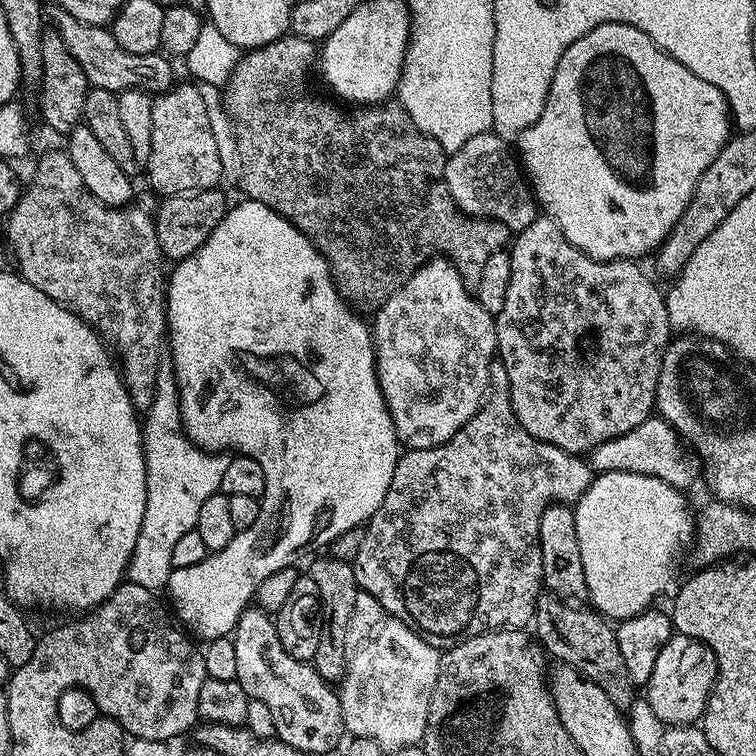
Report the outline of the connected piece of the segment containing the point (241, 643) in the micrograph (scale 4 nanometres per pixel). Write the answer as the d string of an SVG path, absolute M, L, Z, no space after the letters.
M255 606L244 609L238 618L236 631L231 635L238 657L237 682L268 711L275 735L282 742L305 754L328 752L340 736L345 735L337 689L323 680L311 662L286 654L282 638L278 638L276 621L269 613Z

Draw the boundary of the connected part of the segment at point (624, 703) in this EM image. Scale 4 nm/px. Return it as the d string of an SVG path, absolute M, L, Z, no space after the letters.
M541 591L536 599L535 639L551 659L553 656L556 662L563 662L581 672L587 680L594 682L594 686L602 686L602 690L606 690L606 698L610 698L616 708L631 708L632 701L637 699L638 688L626 670L626 658L622 658L622 649L618 647L615 627L591 607L575 608L572 604L575 603L554 592Z

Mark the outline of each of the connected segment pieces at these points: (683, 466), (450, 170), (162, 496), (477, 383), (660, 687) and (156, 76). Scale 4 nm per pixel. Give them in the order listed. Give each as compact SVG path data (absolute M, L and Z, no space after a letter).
M649 418L634 426L634 430L626 430L626 434L594 446L592 451L587 453L586 459L593 473L596 474L601 472L646 474L662 478L662 482L675 488L688 490L696 479L701 479L702 464L695 455L684 456L683 450L685 451L680 435L665 420Z
M491 130L474 134L466 146L447 157L444 177L454 202L464 215L482 220L497 220L507 228L519 230L536 220L538 201L513 149L511 152L508 148L511 148L509 141Z
M161 361L158 382L154 386L154 402L142 416L144 461L146 462L146 514L142 514L142 530L128 563L127 579L138 586L160 590L167 585L173 566L170 557L182 534L193 531L198 522L198 509L208 496L220 491L222 474L230 466L228 452L207 452L184 433L180 420L180 391L171 361Z
M447 258L427 260L398 291L390 294L390 298L381 308L375 309L374 316L376 316L376 321L373 319L370 327L372 329L372 341L376 347L378 386L382 390L384 401L388 407L388 413L394 422L397 441L408 450L426 450L427 448L444 444L450 438L454 438L454 434L458 434L458 430L462 430L462 426L466 426L466 422L470 422L470 418L480 409L481 404L486 399L486 393L490 388L490 381L488 379L490 366L498 356L498 349L496 347L496 322L494 317L486 310L482 310L482 306L476 301L475 295L464 284L464 280L460 277L460 272L457 270L456 265Z
M673 634L662 646L658 662L654 662L654 674L650 674L646 685L646 698L662 718L666 726L695 725L703 717L708 705L708 695L716 685L716 659L714 650L700 640Z
M55 6L47 9L46 16L51 27L62 38L62 42L66 42L70 54L74 54L78 66L82 66L82 74L86 74L91 87L110 90L117 94L130 88L142 88L145 92L159 94L173 87L173 61L167 55L159 51L150 54L130 54L130 50L123 48L118 38L114 38L111 27L87 24Z

